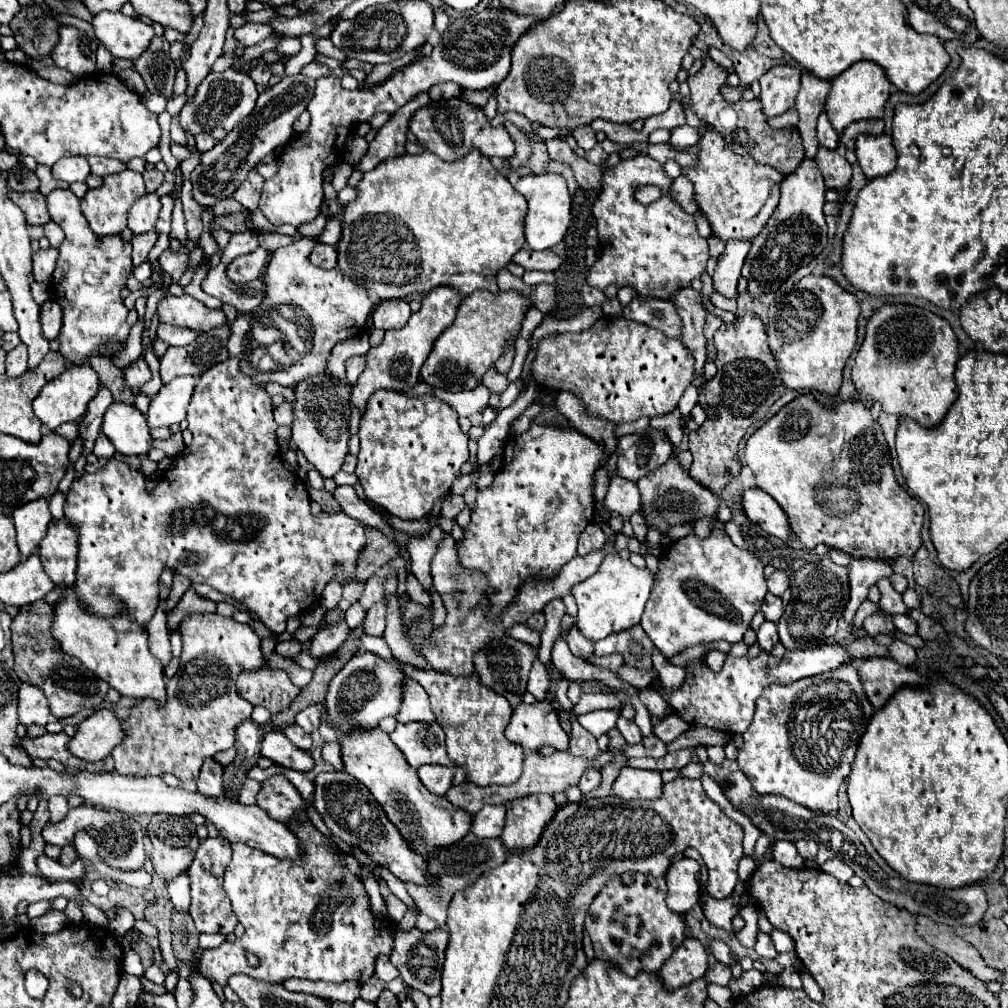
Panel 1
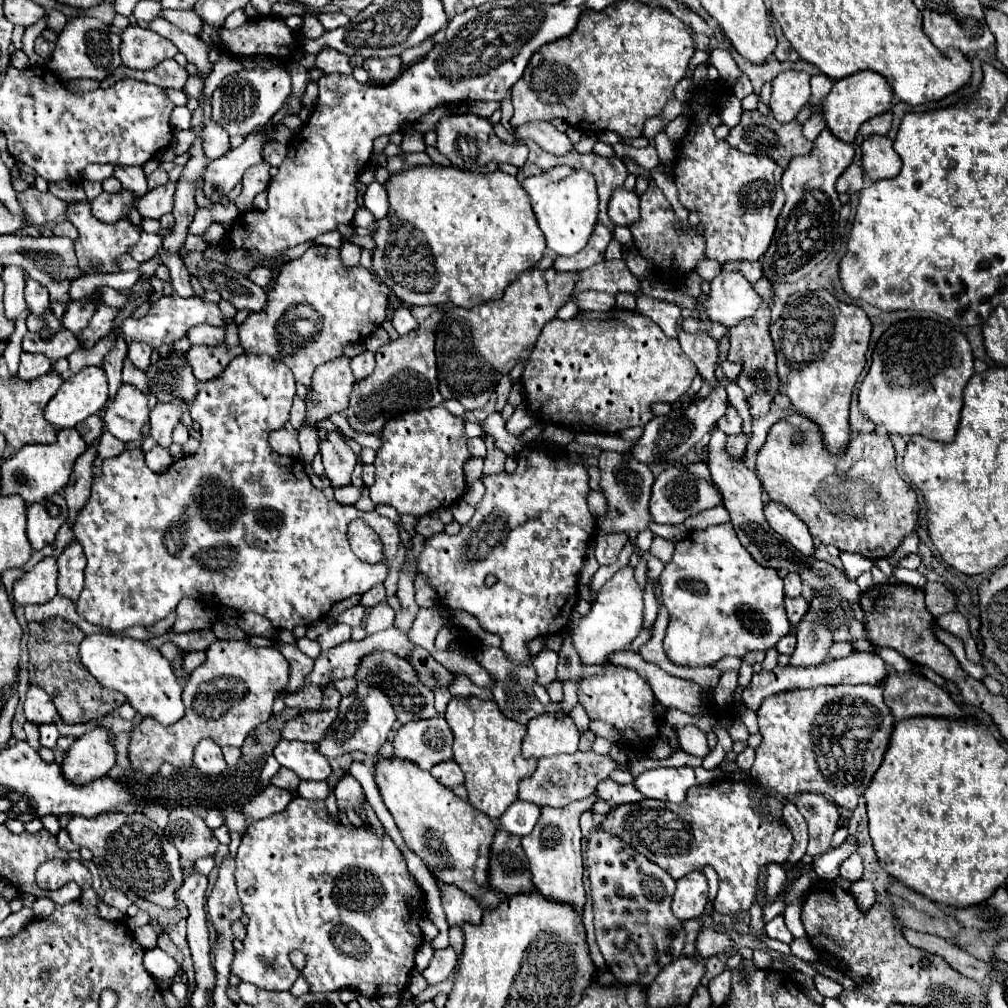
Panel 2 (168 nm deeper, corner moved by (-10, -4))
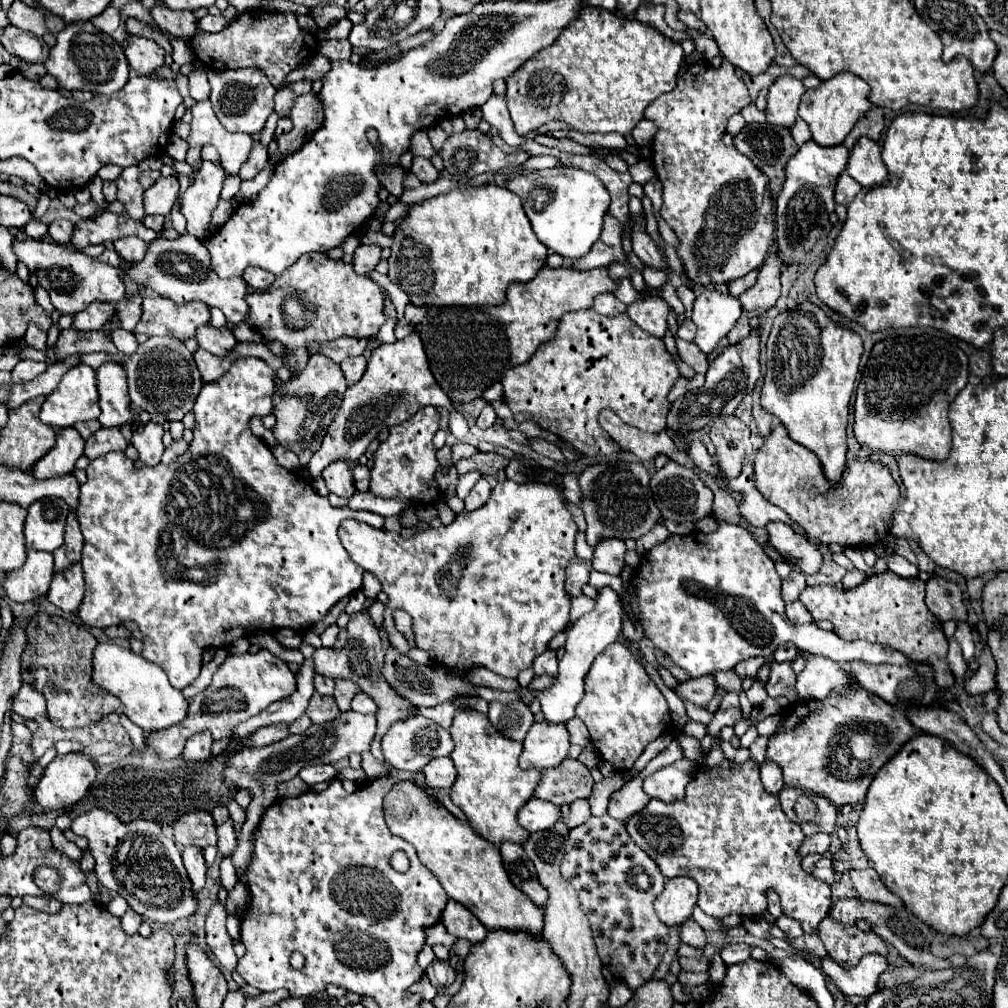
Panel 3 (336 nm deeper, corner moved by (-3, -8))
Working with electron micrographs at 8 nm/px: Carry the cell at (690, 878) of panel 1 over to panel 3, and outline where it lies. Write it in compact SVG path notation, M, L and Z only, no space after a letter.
M690 877L668 879L664 891L654 899L656 915L668 927L682 925L692 915L696 897L698 897L698 885L694 879Z

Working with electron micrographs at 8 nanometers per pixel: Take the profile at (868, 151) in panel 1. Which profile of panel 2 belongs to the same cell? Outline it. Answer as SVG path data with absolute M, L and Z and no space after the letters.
M869 135L863 145L863 171L871 181L897 177L901 171L901 157L893 149L893 141L883 135Z

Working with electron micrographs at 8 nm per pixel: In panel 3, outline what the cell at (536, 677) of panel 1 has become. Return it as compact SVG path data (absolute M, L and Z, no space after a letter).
M548 649L546 653L538 655L534 659L534 673L536 675L556 675L558 673L558 657L556 657L556 651Z

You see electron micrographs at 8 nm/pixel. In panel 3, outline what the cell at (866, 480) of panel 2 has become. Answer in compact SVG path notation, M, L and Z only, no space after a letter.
M778 425L754 455L754 485L764 499L778 505L792 521L804 527L808 539L826 545L842 543L846 547L864 547L884 541L900 497L900 489L884 465L852 457L848 459L842 479L832 485L826 481L820 461L812 451L792 441L784 425Z

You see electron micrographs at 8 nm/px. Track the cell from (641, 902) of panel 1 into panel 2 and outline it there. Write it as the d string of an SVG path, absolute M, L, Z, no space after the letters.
M597 827L591 831L587 861L589 861L589 877L591 877L591 889L593 889L591 897L593 897L593 913L595 913L595 919L593 919L595 937L605 957L605 963L621 983L639 983L647 987L665 965L669 965L673 959L681 955L685 945L683 923L671 911L675 881L661 867L645 859L643 855L635 853L631 847L623 845L619 837L597 831Z

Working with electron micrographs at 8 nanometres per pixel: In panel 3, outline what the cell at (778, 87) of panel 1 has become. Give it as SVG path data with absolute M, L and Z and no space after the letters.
M782 75L768 91L766 119L778 127L792 127L798 117L798 105L804 91L802 81L792 75Z

